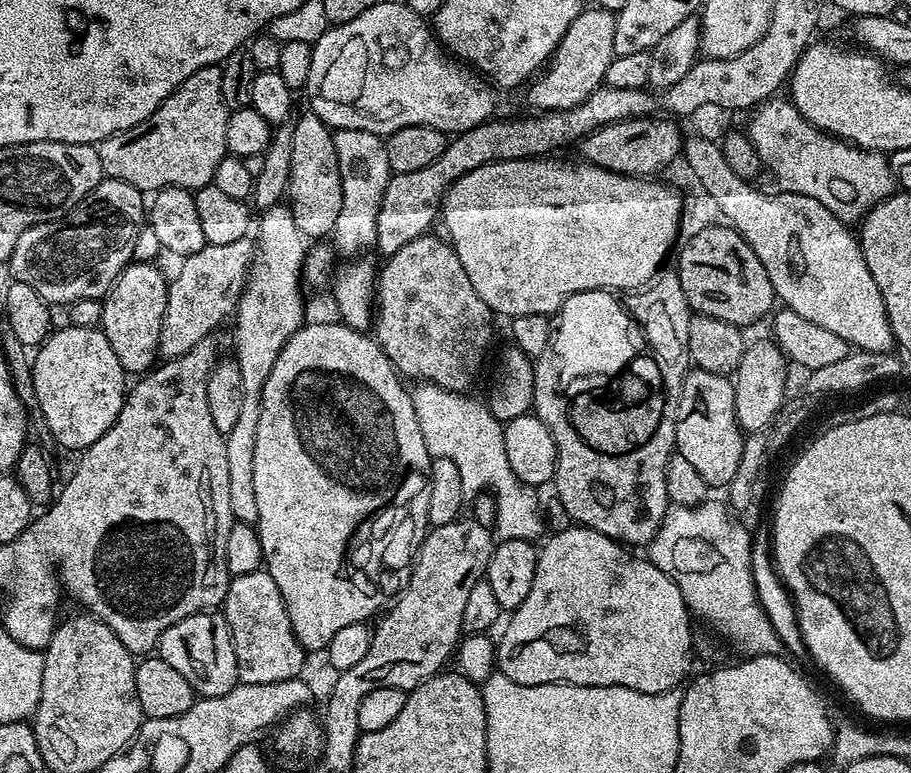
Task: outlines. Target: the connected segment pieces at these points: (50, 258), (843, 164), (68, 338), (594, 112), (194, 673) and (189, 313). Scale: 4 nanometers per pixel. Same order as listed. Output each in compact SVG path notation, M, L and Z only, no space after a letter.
M105 178L61 220L30 226L6 262L11 279L38 290L49 305L67 306L82 298L101 299L123 268L133 263L134 242L146 224L146 196L121 180Z
M780 99L766 100L759 105L751 113L752 121L746 125L746 131L758 150L761 165L767 171L769 168L776 175L776 180L780 183L779 187L783 191L816 198L818 202L845 222L863 221L874 205L882 203L888 196L893 195L894 177L887 155L868 152L865 148L855 148L854 145L847 144L845 140L837 140L835 136L821 132L814 125L807 124L800 111L792 105L791 99Z
M57 327L35 349L31 361L33 386L55 443L83 450L94 446L114 426L124 405L126 373L99 327L63 327Z
M601 86L572 109L537 111L530 114L534 116L520 116L517 120L493 118L478 127L457 133L437 162L407 174L393 173L388 180L382 206L379 208L375 251L381 252L381 257L387 258L393 256L402 246L406 246L406 242L414 242L414 238L425 235L431 229L429 227L435 218L437 221L449 186L463 174L468 174L478 166L492 164L495 160L544 158L555 153L552 152L555 148L560 148L563 144L575 145L607 124L651 117L656 108L656 100L651 95L655 96L651 91L642 88L618 90Z
M219 611L199 612L190 618L182 618L182 622L174 622L174 626L170 626L170 630L166 630L160 635L158 655L166 662L170 662L170 666L174 666L174 670L178 670L178 674L182 674L182 678L186 678L186 682L190 682L197 697L221 696L238 683L234 642L226 618Z
M245 238L226 242L226 246L205 244L198 254L190 254L179 261L176 277L168 280L166 314L162 318L160 356L172 360L175 356L194 350L198 342L209 339L212 331L236 311L236 302L248 283L248 268L252 264L254 244Z

